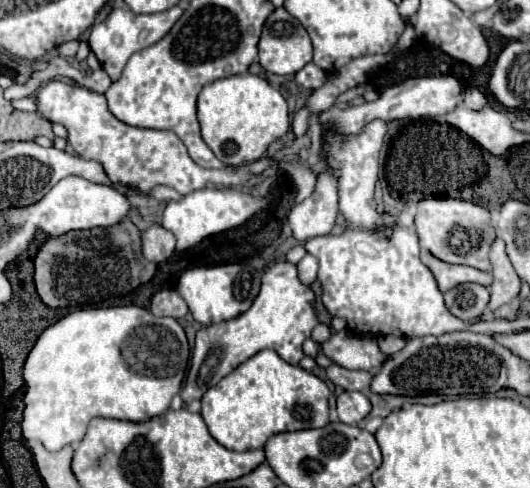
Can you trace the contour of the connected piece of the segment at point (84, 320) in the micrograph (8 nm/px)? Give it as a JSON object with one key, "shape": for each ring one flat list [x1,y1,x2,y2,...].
{"shape":[[123,305,123,307,101,307,101,309,79,309,69,313,67,317,63,317,61,321,57,321,55,325,47,327,41,337,37,339,37,343,33,345,33,349,29,351,25,365,23,365,23,379,25,379,25,395,23,395,23,421,21,421,21,429,23,429,23,437,27,441,41,441,45,449,51,451,59,451,65,445,77,445,83,435,85,429,89,425,89,421,93,417,111,417,111,419,127,419,127,421,147,421,155,415,161,415,169,409,171,399,175,393,179,393,185,371,187,371,187,363,189,363,189,345,187,345,187,337,185,331,181,329,181,325,173,319,173,317,155,317,151,315,151,311,137,307,137,305]]}

